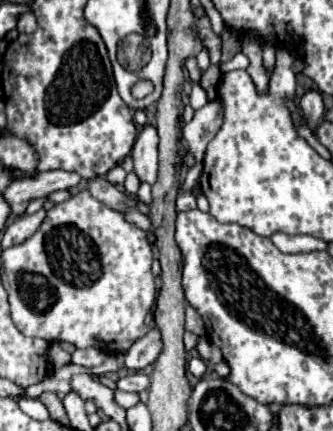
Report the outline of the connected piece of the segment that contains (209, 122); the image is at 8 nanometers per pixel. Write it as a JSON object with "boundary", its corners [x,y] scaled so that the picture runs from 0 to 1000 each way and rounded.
{"boundary":[[[637,230],[619,239],[601,258],[583,262],[583,276],[553,290],[553,323],[565,332],[565,346],[583,355],[589,374],[607,374],[619,336],[643,323],[643,313],[661,304],[661,290],[673,285],[673,253],[655,230]]]}

